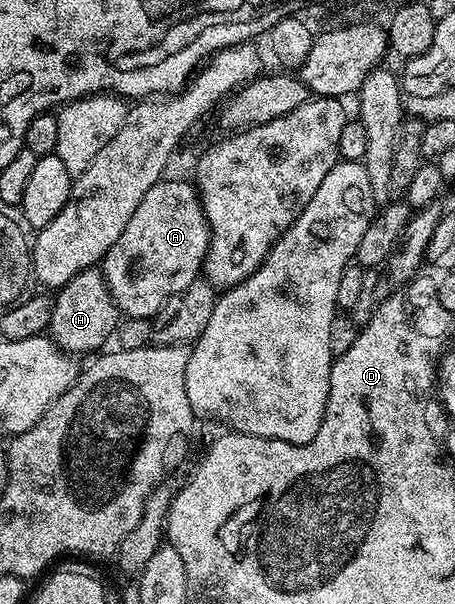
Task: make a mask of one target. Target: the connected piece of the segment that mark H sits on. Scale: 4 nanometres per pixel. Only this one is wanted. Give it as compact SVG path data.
M94 268L81 270L75 276L71 276L71 280L67 280L67 284L56 291L47 334L53 339L53 343L67 354L92 355L104 347L101 345L108 338L110 341L116 335L118 325L119 311L107 288L105 276L100 269Z

